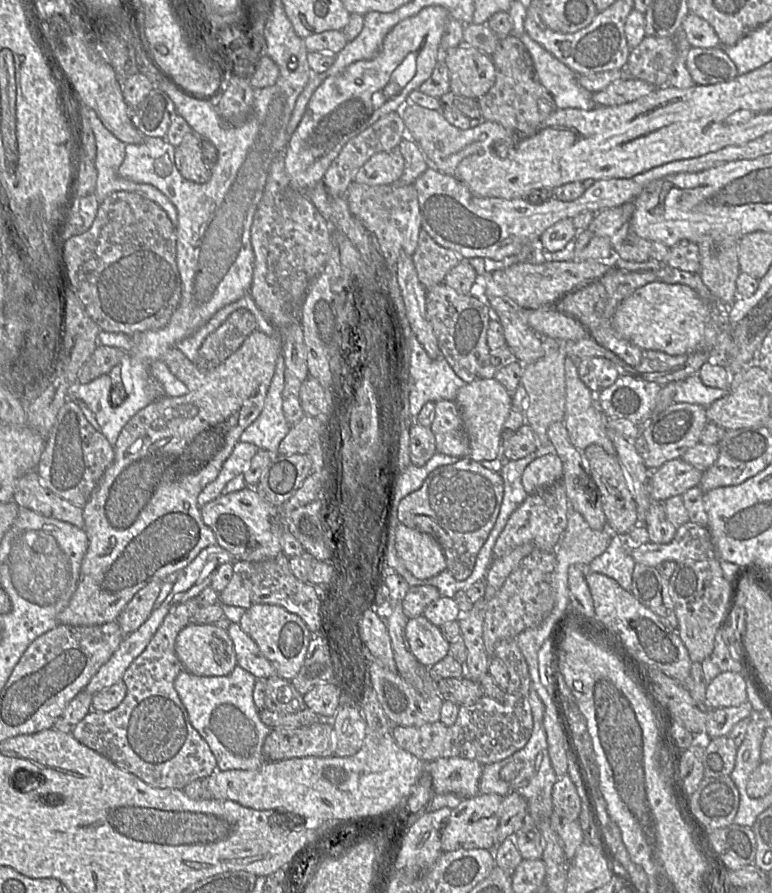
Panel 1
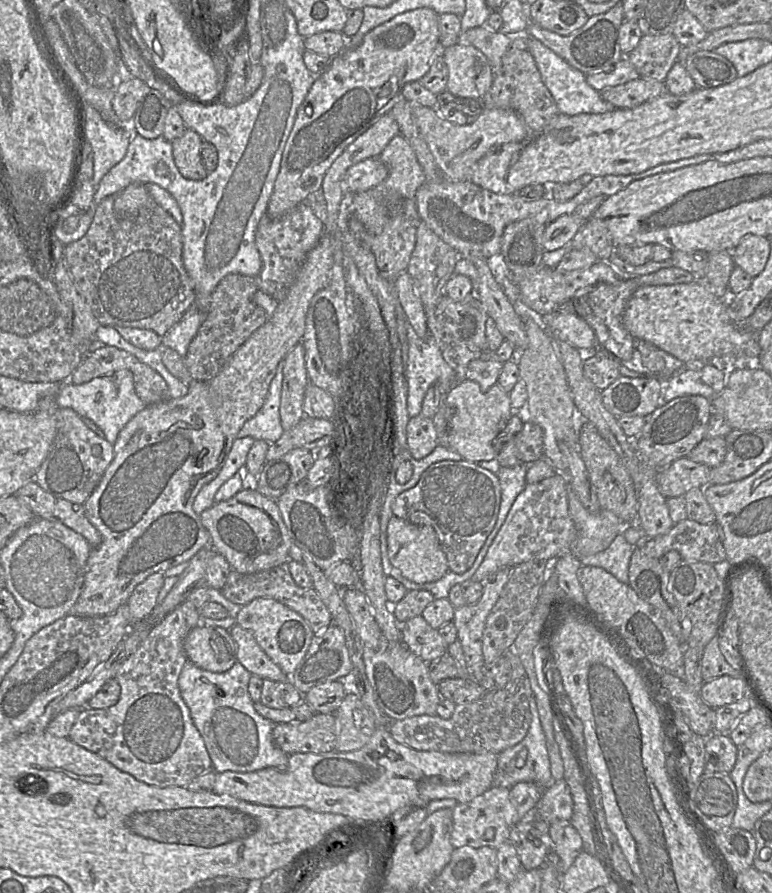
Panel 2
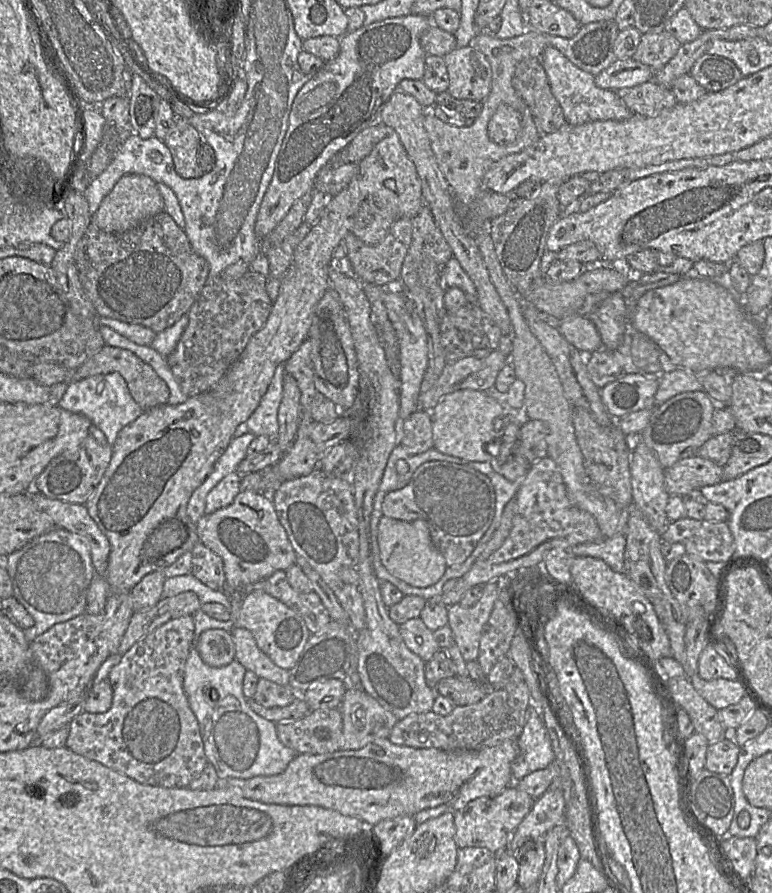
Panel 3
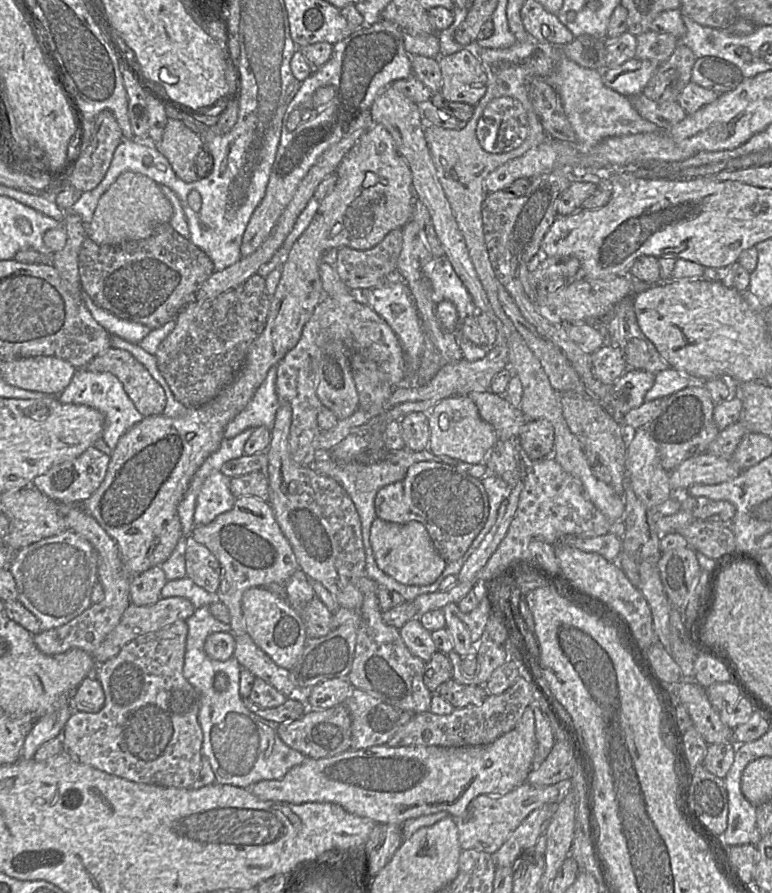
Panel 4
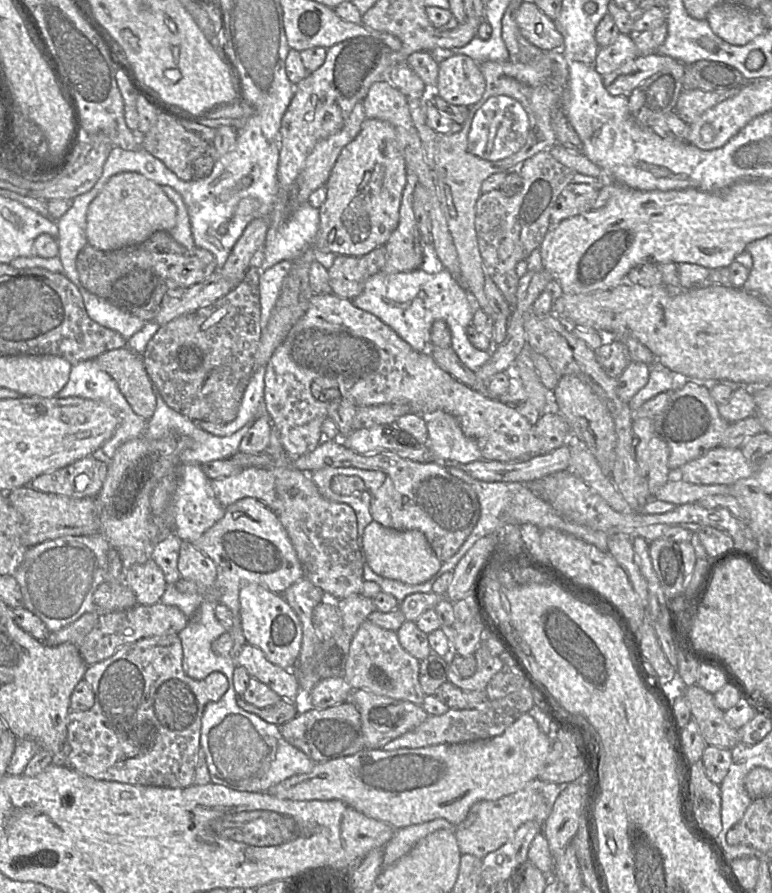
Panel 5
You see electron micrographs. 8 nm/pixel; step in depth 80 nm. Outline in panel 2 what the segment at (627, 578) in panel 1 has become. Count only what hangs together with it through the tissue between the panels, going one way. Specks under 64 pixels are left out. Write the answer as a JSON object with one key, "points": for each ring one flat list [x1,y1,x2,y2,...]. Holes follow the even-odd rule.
{"points":[[620,532,605,550,578,559,581,565,603,568,620,582,629,584,628,569,633,550,634,546]]}

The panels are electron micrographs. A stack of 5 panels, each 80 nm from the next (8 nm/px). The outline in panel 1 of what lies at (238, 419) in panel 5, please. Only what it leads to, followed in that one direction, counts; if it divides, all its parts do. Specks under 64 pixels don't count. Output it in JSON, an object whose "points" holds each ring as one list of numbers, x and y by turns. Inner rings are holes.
{"points":[[282,352,276,362,264,407,256,420,240,436,240,441,255,444,272,455,278,455,279,445,291,429,283,412,284,381,285,362]]}

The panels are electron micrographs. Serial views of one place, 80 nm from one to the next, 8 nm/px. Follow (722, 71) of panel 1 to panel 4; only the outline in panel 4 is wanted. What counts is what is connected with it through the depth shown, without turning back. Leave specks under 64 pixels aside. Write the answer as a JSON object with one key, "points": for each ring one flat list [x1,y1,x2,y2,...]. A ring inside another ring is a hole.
{"points":[[718,57,696,59,691,73,691,81,718,94,734,90,745,78,733,63]]}

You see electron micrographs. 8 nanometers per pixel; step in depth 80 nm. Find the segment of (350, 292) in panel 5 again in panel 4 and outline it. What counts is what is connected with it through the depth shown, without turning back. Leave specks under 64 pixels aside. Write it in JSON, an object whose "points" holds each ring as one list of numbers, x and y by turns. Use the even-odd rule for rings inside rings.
{"points":[[402,228,390,231,384,239,368,250,356,250,346,246,338,249,337,260,333,265,343,283,354,293,364,293,384,283,394,275,403,245]]}

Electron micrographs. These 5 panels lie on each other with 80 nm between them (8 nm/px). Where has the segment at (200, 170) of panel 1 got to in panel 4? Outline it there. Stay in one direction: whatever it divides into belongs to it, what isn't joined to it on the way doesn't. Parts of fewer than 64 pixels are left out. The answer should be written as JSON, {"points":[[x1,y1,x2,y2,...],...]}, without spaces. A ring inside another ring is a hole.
{"points":[[172,118,167,121,162,139,156,143,156,148,168,159,178,178,187,183,199,179,195,159,204,147,200,135]]}

